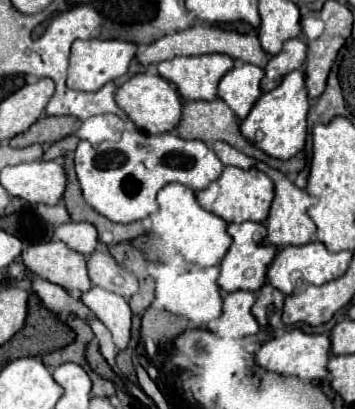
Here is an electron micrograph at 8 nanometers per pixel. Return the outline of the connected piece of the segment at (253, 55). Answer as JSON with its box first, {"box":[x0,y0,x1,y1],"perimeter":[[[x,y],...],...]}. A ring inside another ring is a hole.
{"box":[134,24,268,68],"perimeter":[[[202,24],[176,32],[176,34],[170,34],[170,36],[164,36],[148,45],[138,46],[134,60],[137,61],[137,66],[138,64],[148,66],[148,64],[158,64],[158,62],[170,60],[174,56],[196,56],[196,54],[212,54],[212,52],[222,52],[234,60],[242,60],[242,62],[248,62],[248,64],[260,66],[260,68],[264,68],[268,64],[268,54],[262,50],[256,35],[241,34],[232,32],[232,30],[224,30],[220,26],[202,26]]]}

